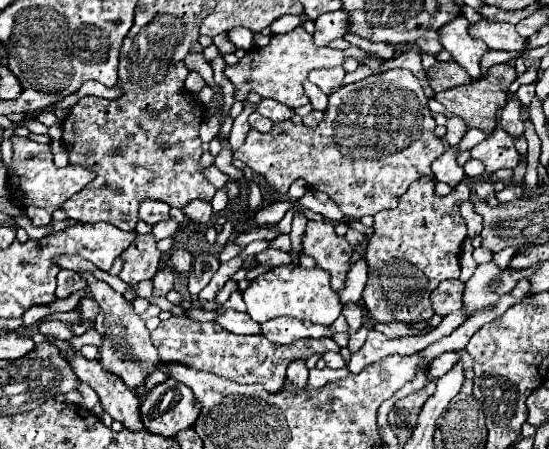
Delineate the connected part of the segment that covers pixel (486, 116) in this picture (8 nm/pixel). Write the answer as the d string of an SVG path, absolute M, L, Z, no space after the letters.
M496 64L488 70L488 74L480 80L472 80L472 84L462 84L444 92L438 92L434 98L446 108L446 112L452 112L460 118L464 118L470 128L480 128L484 132L492 132L496 128L496 108L506 102L506 90L516 78L516 70L510 64Z

